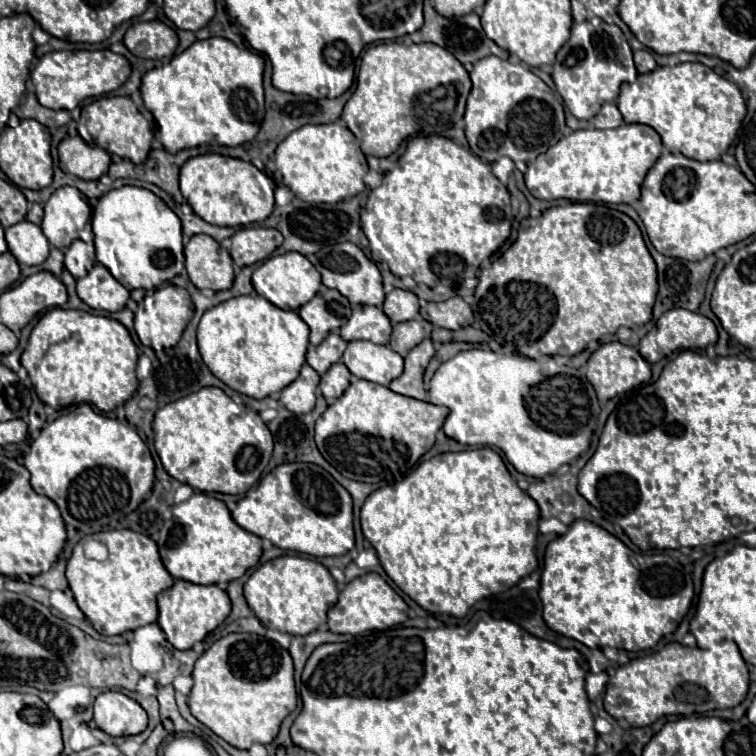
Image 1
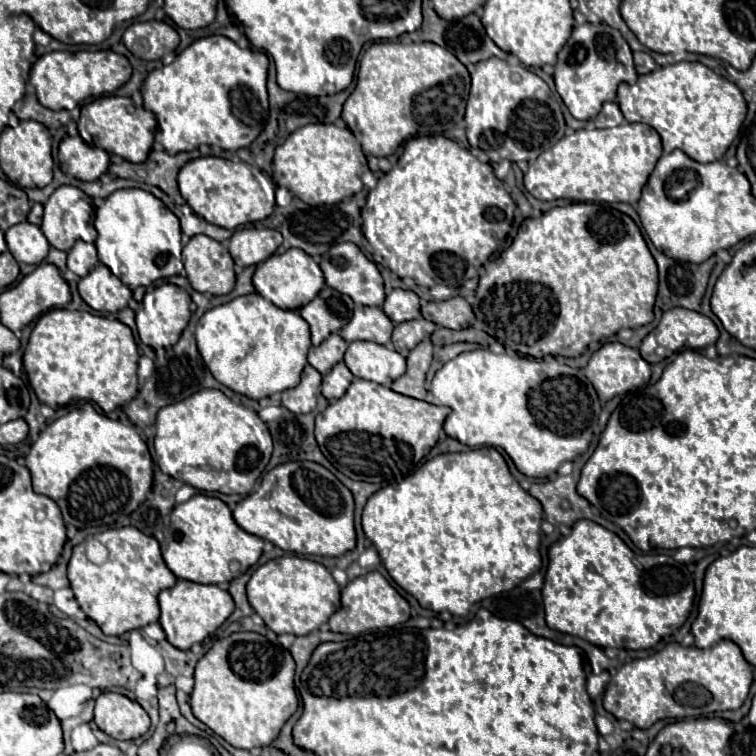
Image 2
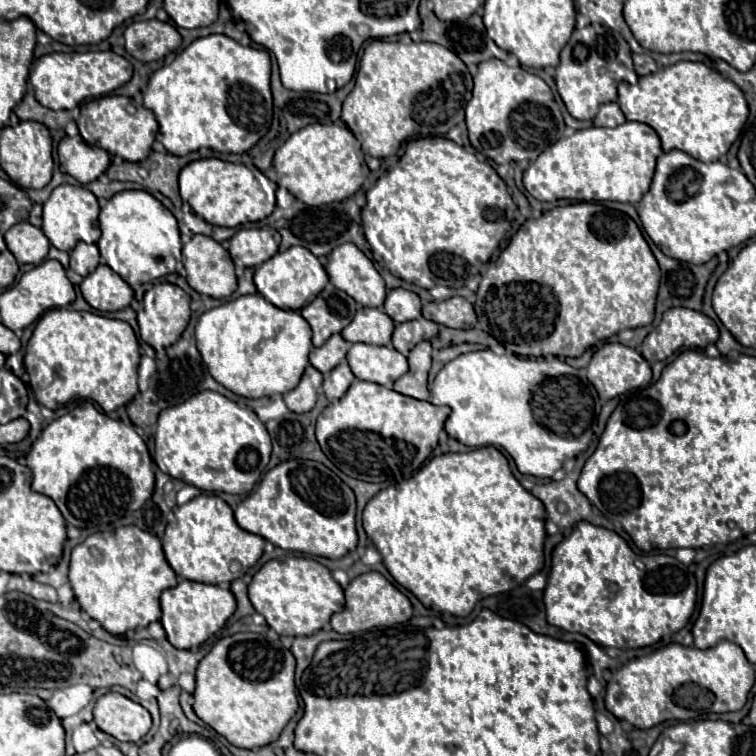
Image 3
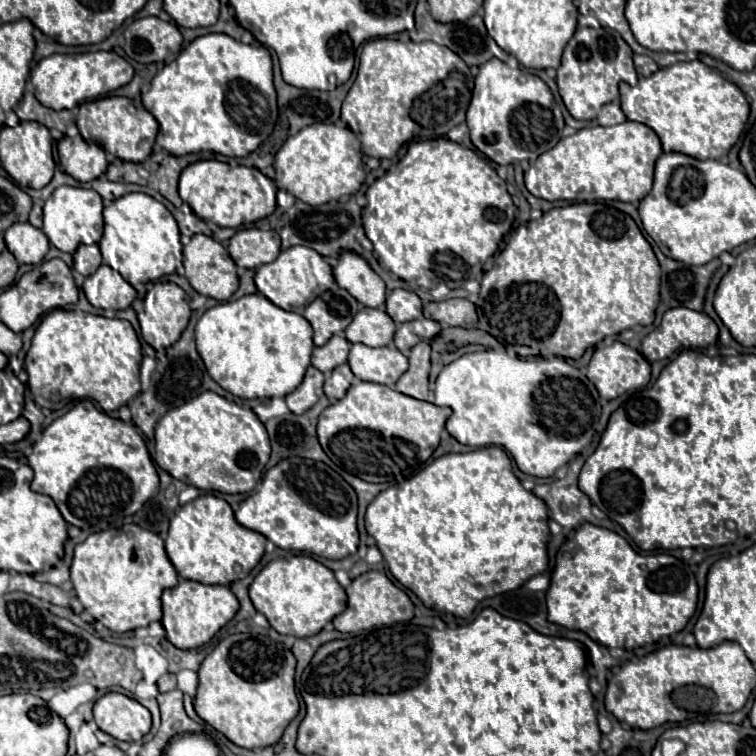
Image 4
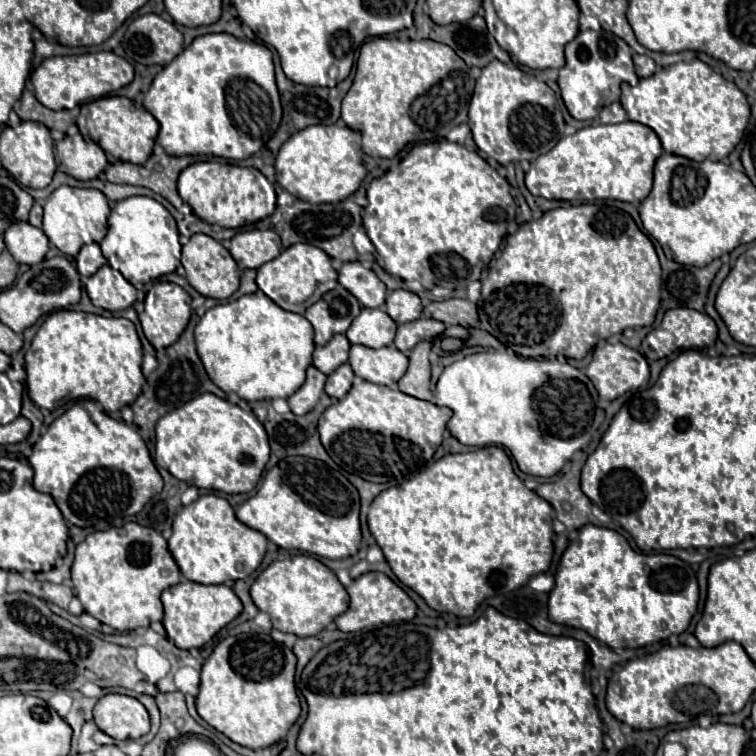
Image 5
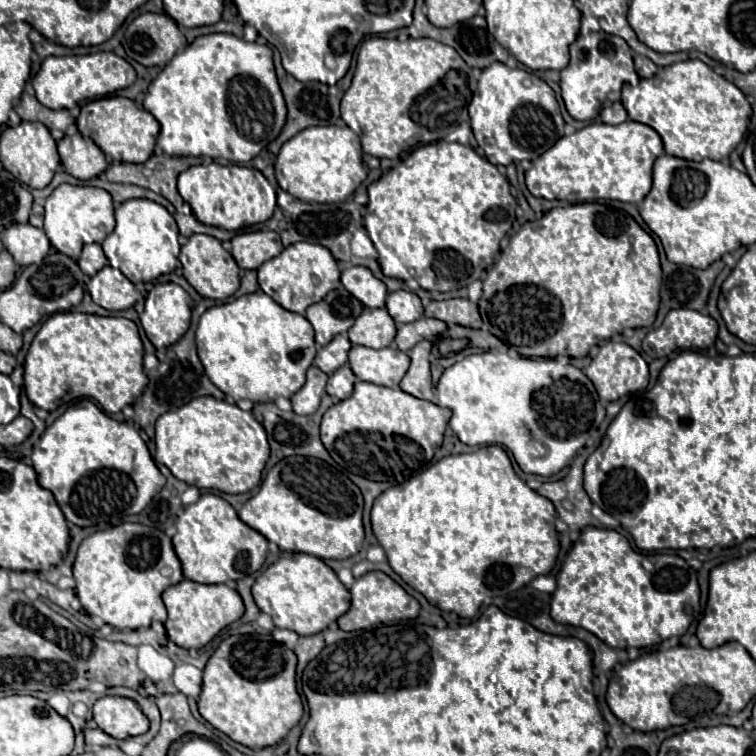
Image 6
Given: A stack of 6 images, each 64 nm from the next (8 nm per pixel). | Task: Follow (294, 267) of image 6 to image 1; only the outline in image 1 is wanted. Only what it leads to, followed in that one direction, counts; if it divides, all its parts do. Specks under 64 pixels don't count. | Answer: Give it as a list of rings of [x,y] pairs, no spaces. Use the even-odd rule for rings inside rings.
[[[286,252],[280,256],[272,256],[266,262],[262,262],[254,274],[252,274],[252,286],[254,290],[270,300],[274,306],[282,310],[298,310],[302,304],[314,298],[314,294],[320,288],[320,274],[316,268],[298,252]]]

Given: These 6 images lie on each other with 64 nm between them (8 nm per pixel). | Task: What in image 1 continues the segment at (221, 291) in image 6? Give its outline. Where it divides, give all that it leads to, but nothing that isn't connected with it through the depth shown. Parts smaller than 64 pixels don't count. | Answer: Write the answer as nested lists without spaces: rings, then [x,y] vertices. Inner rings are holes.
[[[196,234],[184,246],[186,270],[192,284],[200,290],[226,290],[234,282],[232,258],[212,236]]]

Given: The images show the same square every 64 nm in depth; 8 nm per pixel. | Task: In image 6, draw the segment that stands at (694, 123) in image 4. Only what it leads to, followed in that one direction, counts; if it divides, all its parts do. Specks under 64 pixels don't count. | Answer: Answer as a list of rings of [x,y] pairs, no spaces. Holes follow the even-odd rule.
[[[696,58],[660,68],[652,78],[640,80],[638,86],[626,84],[622,88],[622,104],[630,120],[642,122],[660,134],[666,154],[694,160],[694,162],[700,162],[704,158],[710,158],[710,160],[728,158],[728,154],[742,140],[750,122],[750,114],[752,114],[752,108],[746,96],[732,82],[728,82],[726,78],[722,78],[710,66],[706,66],[702,60],[696,60]]]

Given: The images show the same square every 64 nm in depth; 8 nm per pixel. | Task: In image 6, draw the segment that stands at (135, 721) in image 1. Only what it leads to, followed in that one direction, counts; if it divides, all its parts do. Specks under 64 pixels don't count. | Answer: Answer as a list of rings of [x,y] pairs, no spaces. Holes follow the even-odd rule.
[[[104,696],[94,704],[94,722],[112,738],[130,738],[148,732],[148,718],[140,706],[122,696]]]

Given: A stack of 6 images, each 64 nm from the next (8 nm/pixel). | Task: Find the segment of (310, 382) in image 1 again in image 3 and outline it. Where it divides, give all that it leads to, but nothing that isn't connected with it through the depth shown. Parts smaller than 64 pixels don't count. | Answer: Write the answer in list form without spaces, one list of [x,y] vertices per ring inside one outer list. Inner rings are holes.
[[[308,366],[304,370],[300,384],[294,390],[286,392],[282,398],[292,412],[296,412],[296,414],[310,412],[310,408],[314,408],[314,404],[316,404],[320,386],[322,386],[322,374],[314,366]]]

